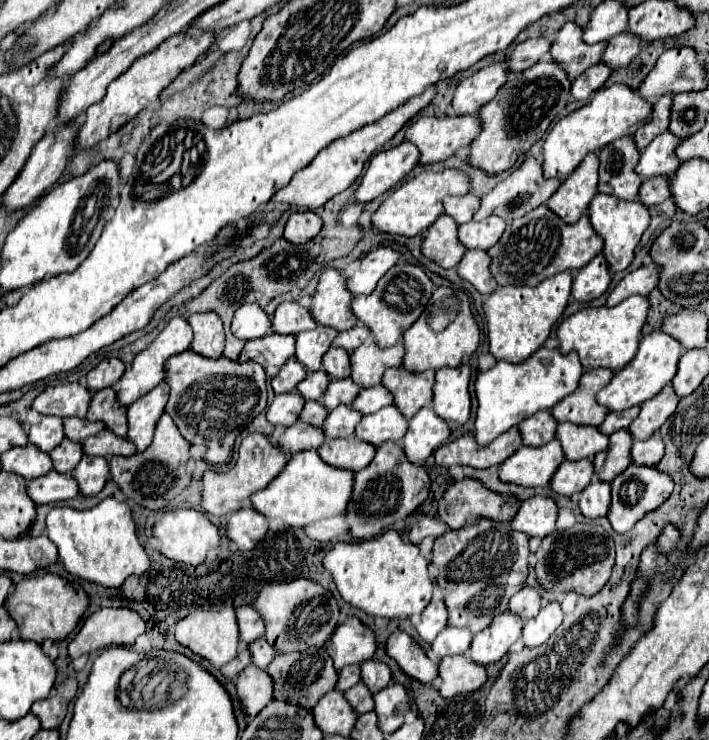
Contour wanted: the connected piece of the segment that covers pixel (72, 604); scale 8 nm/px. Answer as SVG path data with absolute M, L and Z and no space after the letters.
M45 572L45 574L21 580L17 584L15 594L5 604L7 604L7 610L9 610L11 618L19 626L21 638L43 642L43 640L63 640L63 638L67 638L73 632L73 628L77 626L83 612L87 610L89 596L79 584L69 582L69 580L65 580L57 574Z

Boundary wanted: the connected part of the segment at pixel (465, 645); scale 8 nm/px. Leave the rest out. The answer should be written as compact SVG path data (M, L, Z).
M445 628L431 642L431 650L439 658L443 658L447 654L465 654L469 650L469 646L471 646L471 640L473 640L471 630L465 630L465 628Z

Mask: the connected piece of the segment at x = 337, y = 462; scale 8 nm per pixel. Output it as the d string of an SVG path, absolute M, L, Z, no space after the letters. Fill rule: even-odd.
M355 436L353 438L333 438L333 440L329 438L317 452L331 466L357 472L373 460L375 446L369 446L369 442L357 442Z

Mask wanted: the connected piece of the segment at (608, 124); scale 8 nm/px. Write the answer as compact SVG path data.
M613 84L607 88L599 88L593 94L589 104L577 108L575 112L563 116L561 120L553 124L543 144L545 176L561 178L561 182L567 180L567 176L581 164L581 160L589 152L597 152L621 136L633 136L635 130L651 118L651 114L653 114L653 104L641 98L639 90L633 90L625 84Z

